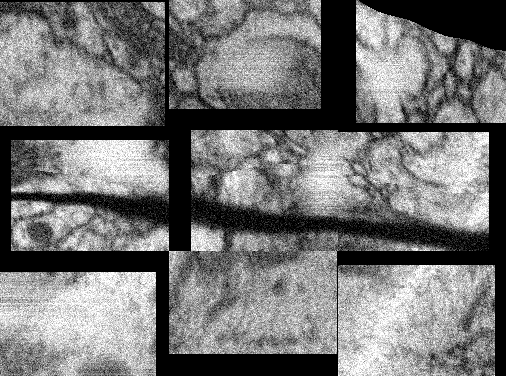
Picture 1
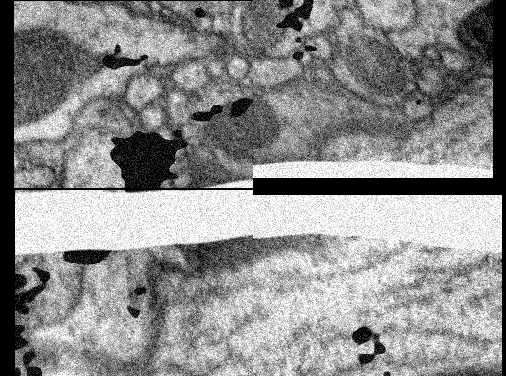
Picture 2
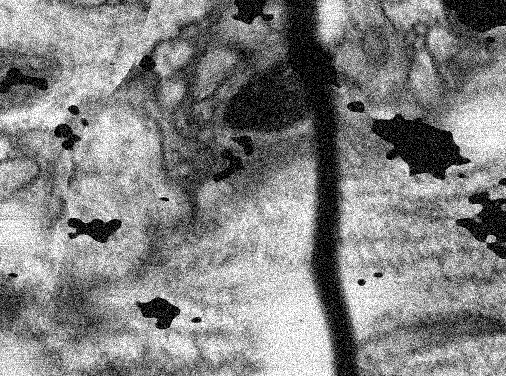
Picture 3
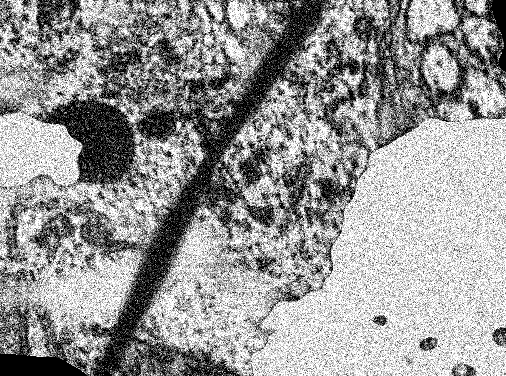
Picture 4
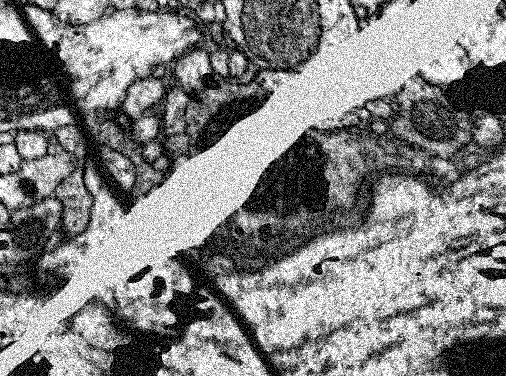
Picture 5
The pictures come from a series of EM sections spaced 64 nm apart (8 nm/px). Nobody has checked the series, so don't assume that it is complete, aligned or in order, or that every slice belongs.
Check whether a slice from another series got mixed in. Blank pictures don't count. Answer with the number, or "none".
4

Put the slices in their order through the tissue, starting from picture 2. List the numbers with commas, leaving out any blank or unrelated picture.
2, 5, 3, 1

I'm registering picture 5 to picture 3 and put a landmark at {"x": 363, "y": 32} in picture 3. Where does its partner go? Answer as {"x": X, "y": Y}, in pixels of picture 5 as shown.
{"x": 421, "y": 110}

